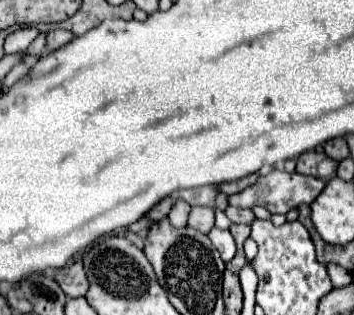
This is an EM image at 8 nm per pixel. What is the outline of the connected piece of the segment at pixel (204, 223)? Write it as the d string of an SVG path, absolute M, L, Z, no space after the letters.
M193 207L189 213L189 225L199 229L201 233L207 233L213 227L215 213L211 207Z

